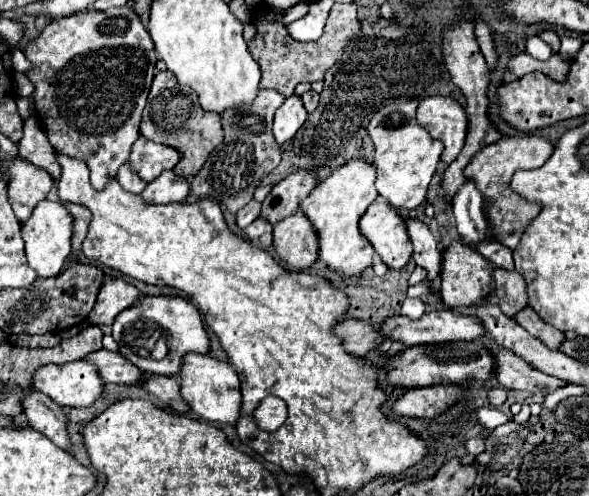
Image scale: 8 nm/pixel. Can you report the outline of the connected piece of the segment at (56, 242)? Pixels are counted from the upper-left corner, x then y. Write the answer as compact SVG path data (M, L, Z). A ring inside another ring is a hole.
M41 201L31 219L27 223L23 223L21 233L23 233L23 241L25 241L25 251L27 251L27 261L29 265L39 273L39 277L55 277L61 273L69 253L71 253L71 223L73 217L69 215L69 211L57 203L57 201Z

